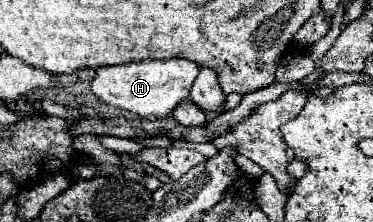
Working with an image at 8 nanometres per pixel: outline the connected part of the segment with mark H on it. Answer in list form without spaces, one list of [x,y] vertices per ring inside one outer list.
[[[186,58],[142,60],[118,66],[102,66],[92,80],[92,92],[114,108],[122,108],[140,118],[170,118],[174,108],[190,94],[190,86],[198,76],[198,64]]]

